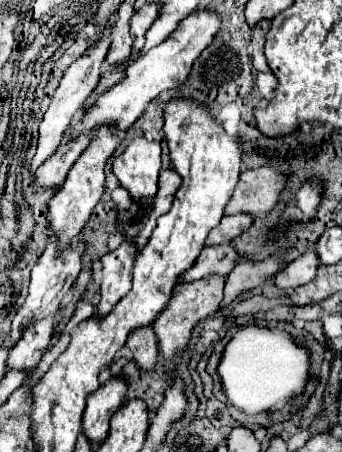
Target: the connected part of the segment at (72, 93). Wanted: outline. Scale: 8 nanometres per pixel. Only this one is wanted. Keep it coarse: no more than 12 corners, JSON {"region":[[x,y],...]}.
{"region":[[110,27],[64,73],[38,127],[30,177],[64,131],[102,77]]}

